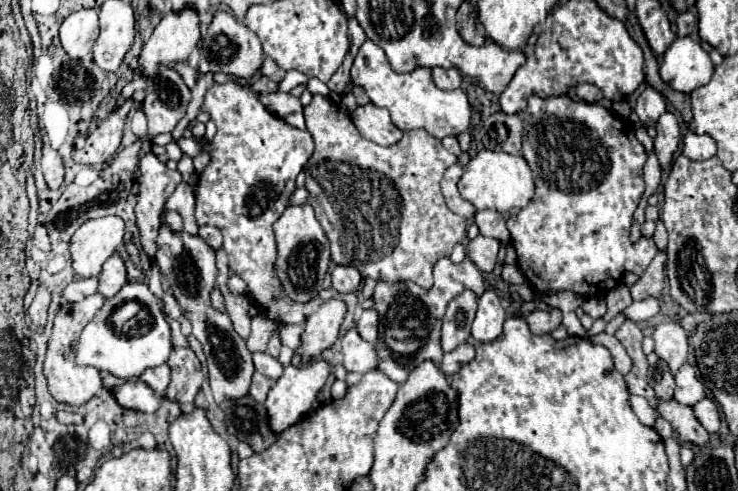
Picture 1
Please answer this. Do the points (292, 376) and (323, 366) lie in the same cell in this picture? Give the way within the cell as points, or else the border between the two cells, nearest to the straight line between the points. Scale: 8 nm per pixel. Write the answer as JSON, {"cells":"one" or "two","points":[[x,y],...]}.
{"cells":"one","points":[[294,380]]}

